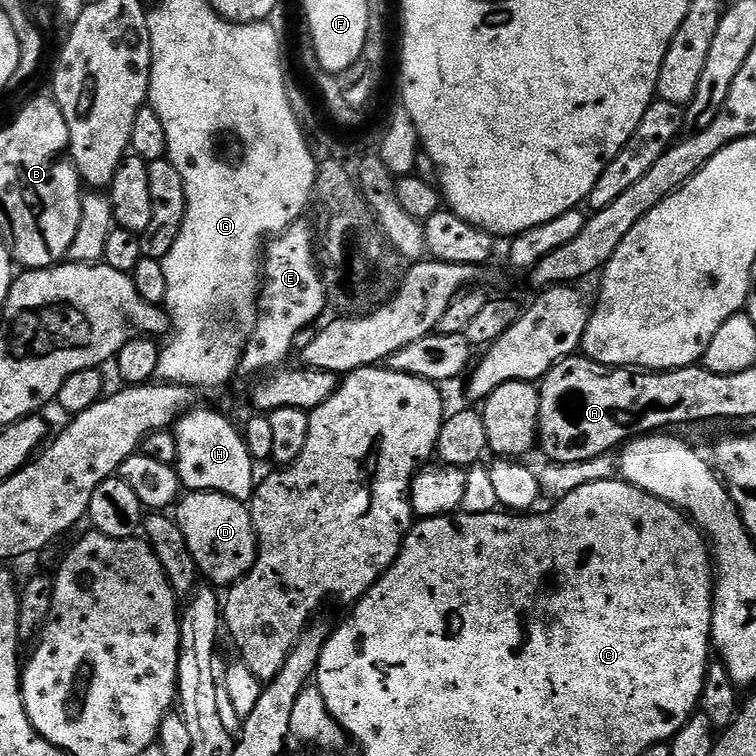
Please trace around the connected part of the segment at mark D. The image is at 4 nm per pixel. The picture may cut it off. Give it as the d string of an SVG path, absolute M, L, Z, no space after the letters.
M188 492L175 505L174 519L182 534L186 534L186 546L190 546L190 554L194 554L196 569L209 585L231 586L255 566L258 555L256 529L252 526L252 514L245 501L230 498L225 492Z

